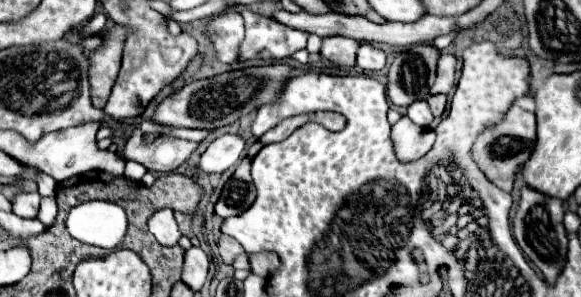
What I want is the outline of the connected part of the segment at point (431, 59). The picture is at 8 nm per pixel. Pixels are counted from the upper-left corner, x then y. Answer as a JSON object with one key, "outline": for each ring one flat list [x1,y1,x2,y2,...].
{"outline":[[415,44,401,54,395,56,389,72,387,72,387,98,395,106,409,106,415,100,427,100,429,88,435,82,437,76,437,62,439,62,441,50,437,50,433,44]]}

